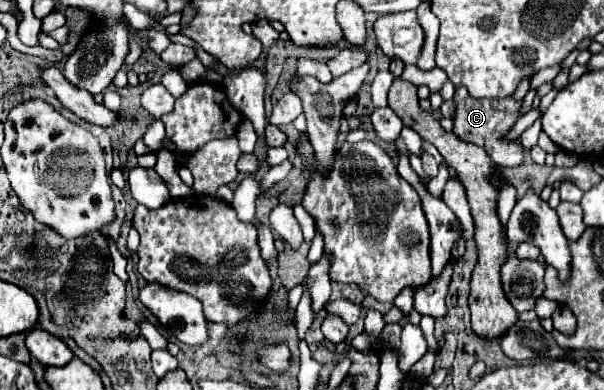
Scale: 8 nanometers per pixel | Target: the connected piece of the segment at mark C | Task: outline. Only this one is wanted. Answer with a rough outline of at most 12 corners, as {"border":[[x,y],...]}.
{"border":[[455,88],[453,132],[493,162],[523,164],[505,140],[523,100],[471,98]]}

